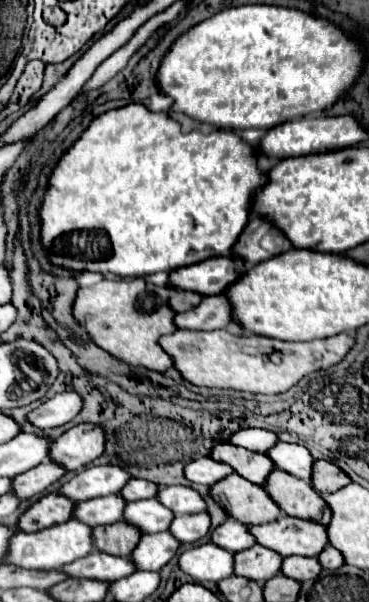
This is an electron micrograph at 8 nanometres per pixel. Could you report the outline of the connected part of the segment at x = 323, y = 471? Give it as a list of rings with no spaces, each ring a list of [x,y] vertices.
[[[315,460],[313,470],[311,470],[311,486],[319,492],[319,494],[331,494],[343,486],[347,486],[349,476],[337,468],[333,462],[327,460]]]

